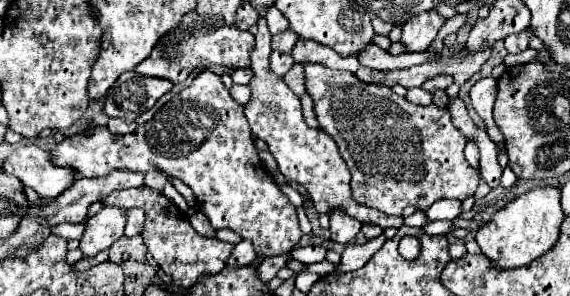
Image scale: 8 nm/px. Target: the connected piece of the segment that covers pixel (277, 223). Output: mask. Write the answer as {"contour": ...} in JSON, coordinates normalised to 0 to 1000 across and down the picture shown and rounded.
{"contour":[[[370,236],[349,243],[325,304],[318,304],[293,351],[286,351],[286,365],[279,365],[275,385],[261,412],[240,426],[240,439],[233,453],[219,453],[219,459],[195,453],[184,426],[174,426],[174,432],[167,432],[163,453],[153,453],[153,459],[132,453],[132,459],[114,466],[111,480],[96,486],[89,500],[89,541],[100,561],[121,561],[132,581],[139,581],[142,595],[156,595],[156,601],[184,595],[188,581],[195,581],[202,568],[247,574],[247,581],[282,568],[286,581],[321,608],[342,649],[346,696],[353,716],[360,716],[360,730],[367,736],[374,770],[381,770],[381,777],[405,770],[423,804],[440,811],[451,865],[458,865],[458,872],[507,858],[532,797],[528,770],[525,770],[518,696],[493,649],[493,635],[486,622],[479,622],[479,601],[465,581],[465,568],[451,527],[451,507],[440,473],[440,432],[426,385],[426,358],[405,331],[405,318],[398,311],[388,264]]]}

